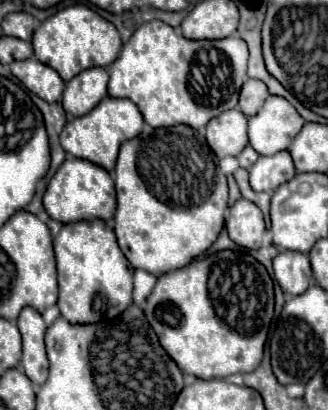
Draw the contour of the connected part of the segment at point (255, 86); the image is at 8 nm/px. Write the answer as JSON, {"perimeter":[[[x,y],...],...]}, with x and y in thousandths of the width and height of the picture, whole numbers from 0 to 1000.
{"perimeter":[[[756,195],[732,220],[732,273],[750,283],[774,283],[799,263],[799,254],[811,249],[817,234],[823,229],[817,229],[805,200]]]}

